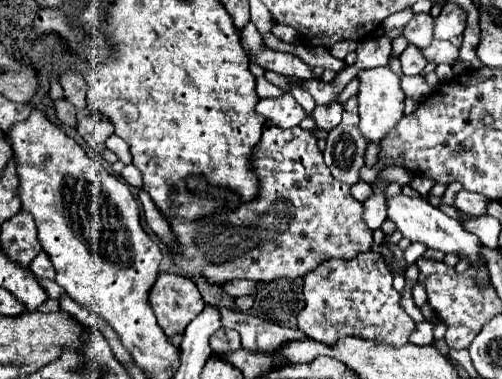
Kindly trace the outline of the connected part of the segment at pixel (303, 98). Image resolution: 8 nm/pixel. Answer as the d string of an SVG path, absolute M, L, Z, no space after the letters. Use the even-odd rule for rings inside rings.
M290 77L290 83L292 83L292 87L290 87L290 93L296 97L296 101L300 103L300 107L310 115L312 111L314 111L314 107L316 107L316 103L314 103L314 99L306 93L306 91L302 91L300 89L300 85L298 85L298 79L294 79L294 77Z

